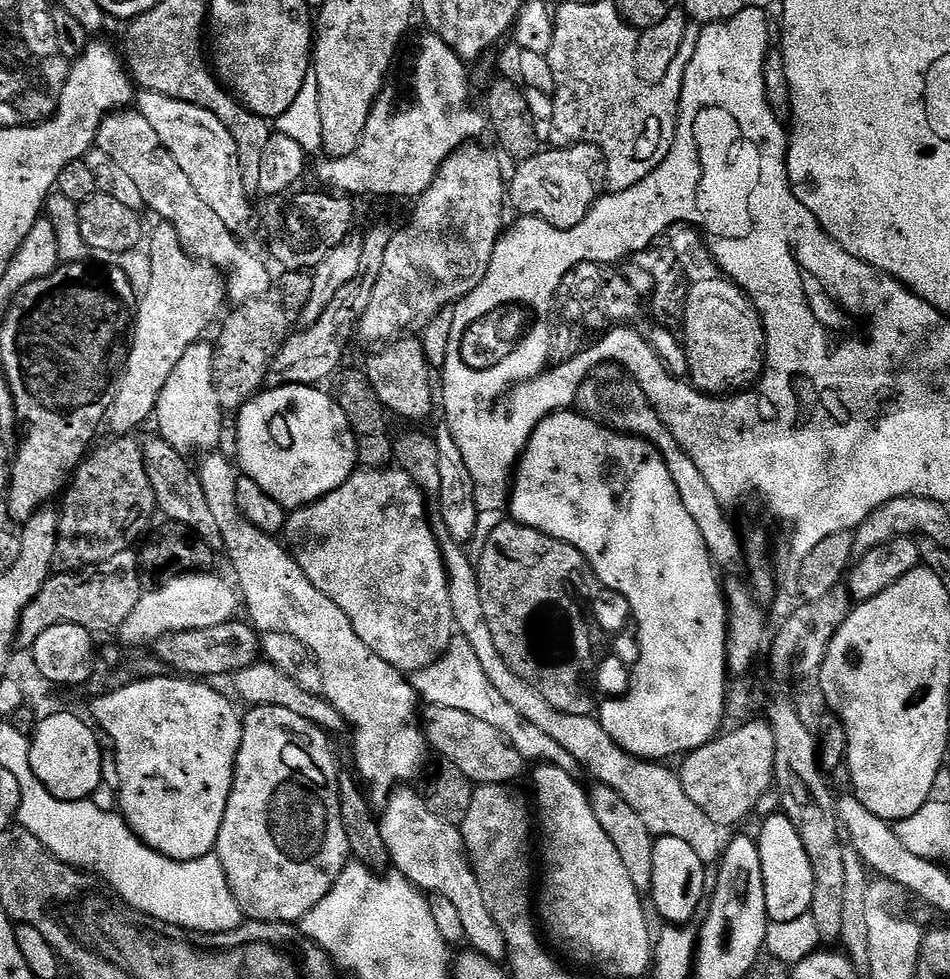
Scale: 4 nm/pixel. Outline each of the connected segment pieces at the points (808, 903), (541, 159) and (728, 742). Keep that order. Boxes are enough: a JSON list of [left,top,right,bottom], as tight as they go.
[[756,814,814,925],[506,145,602,228],[678,718,775,830]]

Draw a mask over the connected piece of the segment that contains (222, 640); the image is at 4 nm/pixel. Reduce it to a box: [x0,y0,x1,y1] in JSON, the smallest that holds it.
[154,622,258,678]

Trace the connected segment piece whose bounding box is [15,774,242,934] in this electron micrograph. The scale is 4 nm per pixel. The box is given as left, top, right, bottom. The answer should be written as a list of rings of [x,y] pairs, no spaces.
[[[17,775],[15,777],[18,789],[19,827],[32,834],[38,842],[42,842],[42,846],[59,858],[62,863],[69,864],[71,868],[81,869],[85,873],[95,874],[101,881],[108,880],[107,887],[109,889],[112,887],[125,900],[123,903],[129,909],[146,916],[152,916],[155,920],[161,920],[179,928],[186,928],[189,932],[228,933],[241,924],[240,907],[236,899],[232,897],[232,891],[228,888],[224,871],[220,865],[220,859],[215,854],[209,854],[197,860],[166,858],[161,852],[145,848],[144,844],[129,831],[123,819],[115,811],[112,813],[100,808],[97,812],[92,812],[93,801],[91,799],[55,800],[53,796],[45,792],[41,784],[36,783],[36,779],[32,775],[24,776]]]

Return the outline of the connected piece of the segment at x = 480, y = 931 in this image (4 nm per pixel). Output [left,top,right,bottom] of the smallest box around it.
[378,786,506,962]

